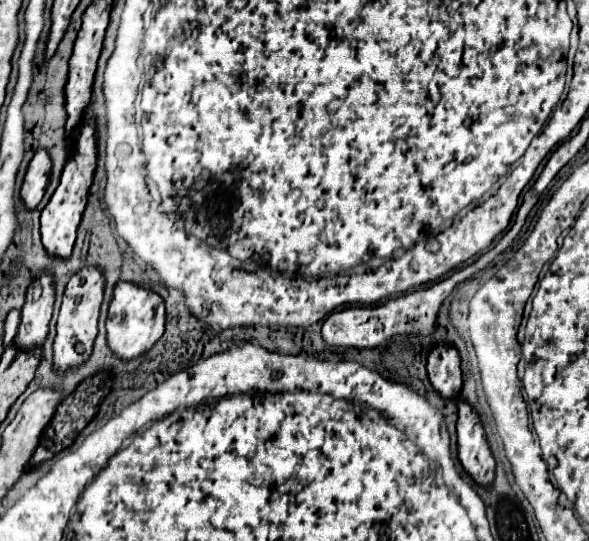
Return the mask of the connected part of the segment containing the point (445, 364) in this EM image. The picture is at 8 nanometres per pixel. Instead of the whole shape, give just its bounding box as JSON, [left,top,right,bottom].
[428,345,462,399]

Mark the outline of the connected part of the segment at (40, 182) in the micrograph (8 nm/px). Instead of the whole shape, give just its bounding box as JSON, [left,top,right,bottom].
[20,149,50,209]

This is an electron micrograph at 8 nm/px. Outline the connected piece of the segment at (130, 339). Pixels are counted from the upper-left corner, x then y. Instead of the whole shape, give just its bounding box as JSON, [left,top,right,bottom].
[106,281,164,359]

